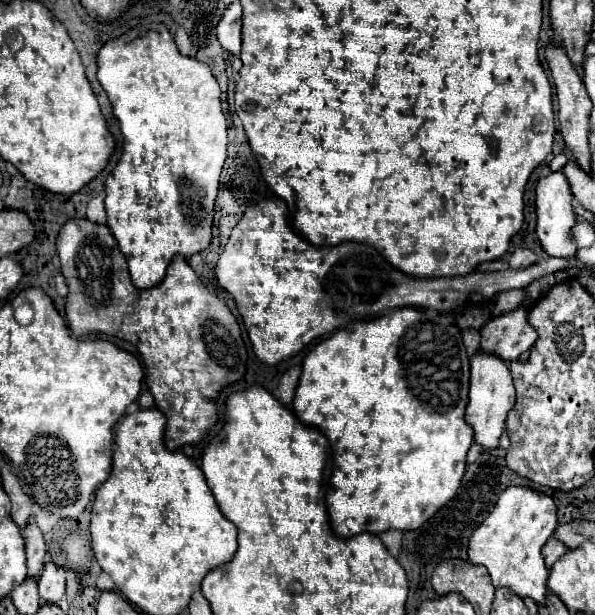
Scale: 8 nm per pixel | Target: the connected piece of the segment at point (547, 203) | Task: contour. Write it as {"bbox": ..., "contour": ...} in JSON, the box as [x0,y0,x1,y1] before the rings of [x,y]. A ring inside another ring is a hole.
{"bbox":[536,171,578,261],"contour":[[[560,171],[550,173],[538,181],[538,185],[536,185],[536,217],[538,217],[536,233],[538,233],[538,239],[544,247],[544,251],[550,257],[572,261],[578,253],[578,247],[574,247],[574,241],[568,237],[570,237],[570,227],[574,227],[574,223],[576,223],[576,215],[572,209],[570,185]]]}

